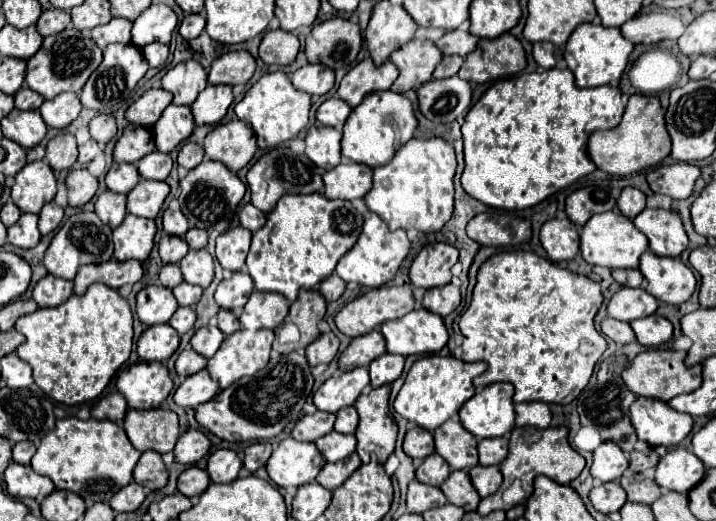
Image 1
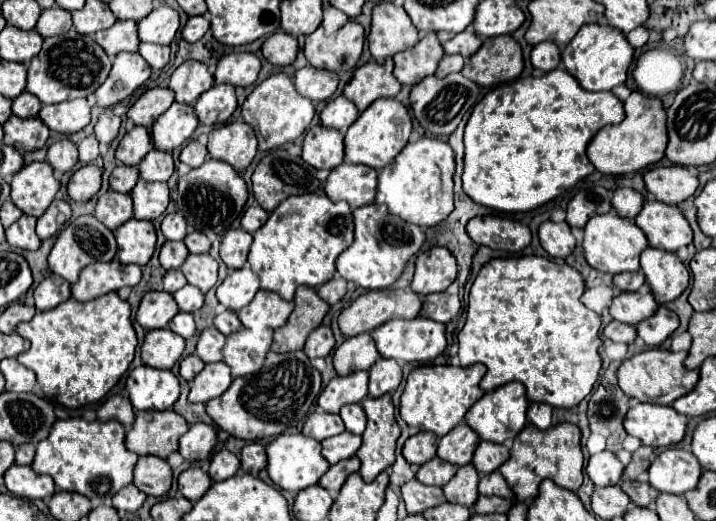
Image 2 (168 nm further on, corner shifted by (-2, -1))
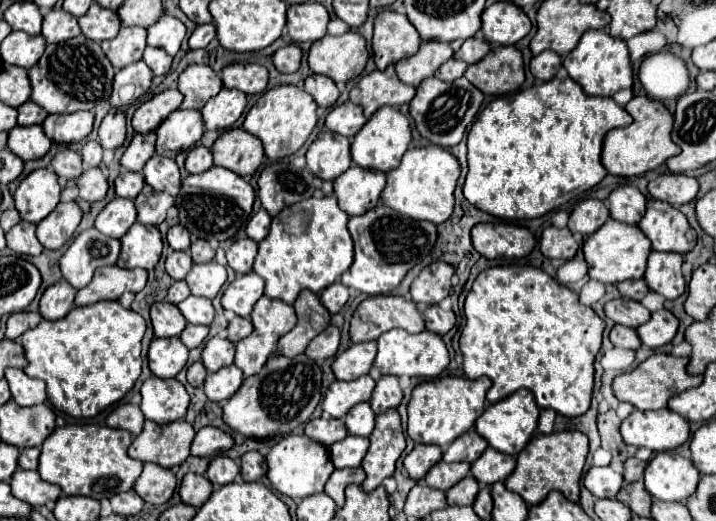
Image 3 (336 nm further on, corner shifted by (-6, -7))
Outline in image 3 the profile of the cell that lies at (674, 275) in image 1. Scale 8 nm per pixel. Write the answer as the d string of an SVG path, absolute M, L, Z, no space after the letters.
M652 251L648 257L648 273L644 281L648 287L666 299L676 299L684 293L686 281L682 275L682 261L680 253L658 253Z

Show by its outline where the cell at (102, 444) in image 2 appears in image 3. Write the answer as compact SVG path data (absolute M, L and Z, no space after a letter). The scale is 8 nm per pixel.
M66 425L42 443L38 473L44 481L60 485L66 495L86 495L92 499L108 499L110 495L130 491L142 463L128 457L132 435L122 429L96 427L96 425Z

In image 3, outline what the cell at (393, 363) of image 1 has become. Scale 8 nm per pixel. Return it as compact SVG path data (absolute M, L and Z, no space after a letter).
M392 375L380 377L380 381L374 387L372 399L370 399L372 411L376 415L380 415L388 409L396 409L400 405L400 401L402 401L402 389L398 385L398 379L394 379Z

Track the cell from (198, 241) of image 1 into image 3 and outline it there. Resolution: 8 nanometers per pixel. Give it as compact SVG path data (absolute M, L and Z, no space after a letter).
M196 239L190 247L190 253L192 253L194 263L208 263L208 261L214 259L214 249L204 239Z

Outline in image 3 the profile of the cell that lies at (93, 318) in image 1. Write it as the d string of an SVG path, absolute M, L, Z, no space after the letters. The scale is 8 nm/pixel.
M98 301L86 307L74 307L74 311L60 321L42 319L34 329L26 331L20 341L28 365L24 373L46 383L50 403L72 417L94 417L112 403L120 401L140 377L142 367L142 337L146 333L146 321L132 309L124 309L118 301Z

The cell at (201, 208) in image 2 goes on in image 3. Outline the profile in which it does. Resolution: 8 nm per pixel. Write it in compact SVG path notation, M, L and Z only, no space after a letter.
M214 165L206 173L188 175L182 181L180 193L176 195L176 209L180 211L180 225L184 225L196 239L220 243L234 239L238 231L248 223L254 203L252 185L230 169Z

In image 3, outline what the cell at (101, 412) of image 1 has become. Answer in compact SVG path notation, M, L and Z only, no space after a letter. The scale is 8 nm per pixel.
M130 403L118 405L106 417L106 425L114 427L114 429L126 429L132 435L138 435L138 431L142 431L142 425L144 425L144 415L138 405L130 405Z

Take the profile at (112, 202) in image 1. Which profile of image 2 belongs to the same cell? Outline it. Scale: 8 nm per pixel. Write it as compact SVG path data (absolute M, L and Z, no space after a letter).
M108 189L96 203L94 213L108 229L116 229L132 217L132 199L124 193Z

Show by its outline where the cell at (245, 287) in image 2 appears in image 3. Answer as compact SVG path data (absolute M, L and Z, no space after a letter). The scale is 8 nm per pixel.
M250 271L238 275L222 295L222 307L234 311L240 317L248 317L256 299L264 295L264 279L258 273Z

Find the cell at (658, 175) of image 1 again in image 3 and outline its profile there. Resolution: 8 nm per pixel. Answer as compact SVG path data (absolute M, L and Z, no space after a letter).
M668 173L668 175L658 175L654 181L650 181L648 191L654 199L660 199L678 207L696 199L698 181L688 175Z

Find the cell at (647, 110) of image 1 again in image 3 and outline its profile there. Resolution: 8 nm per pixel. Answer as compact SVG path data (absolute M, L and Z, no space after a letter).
M640 95L626 105L626 111L632 115L634 121L628 127L608 131L604 137L602 165L606 167L608 173L618 177L636 177L646 171L658 169L668 157L678 155L680 149L670 139L674 119L662 101L654 101L646 95Z

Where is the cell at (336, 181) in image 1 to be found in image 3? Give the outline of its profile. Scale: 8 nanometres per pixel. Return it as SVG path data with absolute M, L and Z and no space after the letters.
M354 165L350 167L350 171L344 171L334 181L334 195L338 199L340 209L344 209L348 215L362 215L368 209L376 207L384 185L384 173Z

